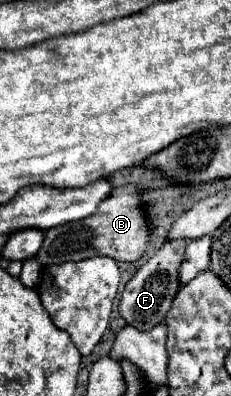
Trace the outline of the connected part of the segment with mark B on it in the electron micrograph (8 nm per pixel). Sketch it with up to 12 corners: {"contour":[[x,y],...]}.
{"contour":[[135,186],[47,230],[41,266],[143,256],[151,234]]}

